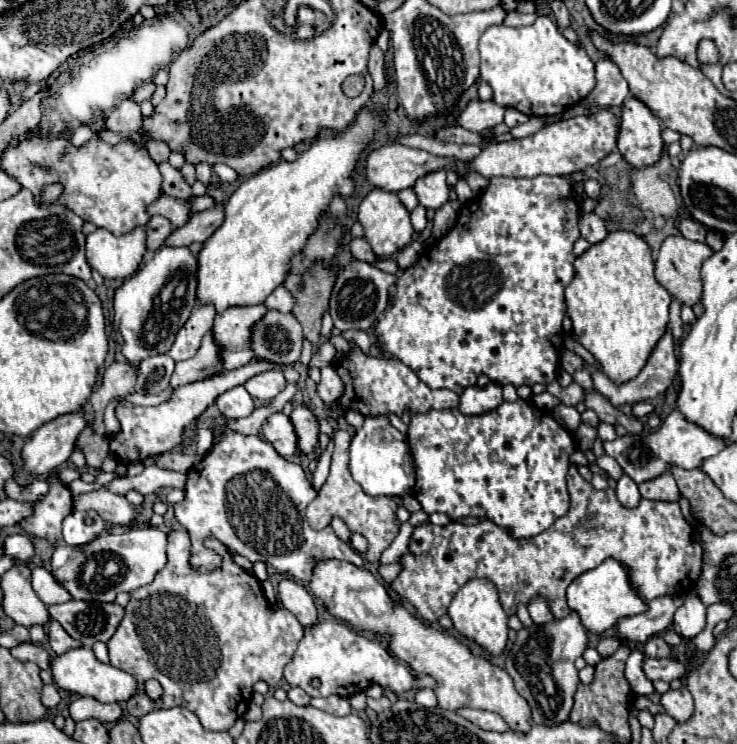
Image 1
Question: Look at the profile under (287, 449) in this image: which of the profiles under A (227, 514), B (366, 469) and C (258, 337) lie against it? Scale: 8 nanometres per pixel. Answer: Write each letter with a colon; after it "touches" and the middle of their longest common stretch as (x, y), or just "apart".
A: touches (272, 446)
B: apart
C: apart

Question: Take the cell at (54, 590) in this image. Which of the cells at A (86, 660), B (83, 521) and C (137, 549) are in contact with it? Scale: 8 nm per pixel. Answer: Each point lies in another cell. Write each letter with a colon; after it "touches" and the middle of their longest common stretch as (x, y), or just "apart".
A: apart
B: apart
C: touches (60, 583)

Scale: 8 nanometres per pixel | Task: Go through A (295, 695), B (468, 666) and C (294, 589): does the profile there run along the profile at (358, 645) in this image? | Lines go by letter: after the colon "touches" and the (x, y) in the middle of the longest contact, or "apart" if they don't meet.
A: touches (302, 689)
B: touches (351, 626)
C: touches (312, 625)

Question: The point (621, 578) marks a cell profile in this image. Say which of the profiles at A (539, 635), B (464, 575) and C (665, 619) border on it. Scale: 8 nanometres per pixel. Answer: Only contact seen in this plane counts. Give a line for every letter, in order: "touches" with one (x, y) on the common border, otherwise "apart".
A: touches (580, 620)
B: touches (596, 567)
C: touches (633, 615)

